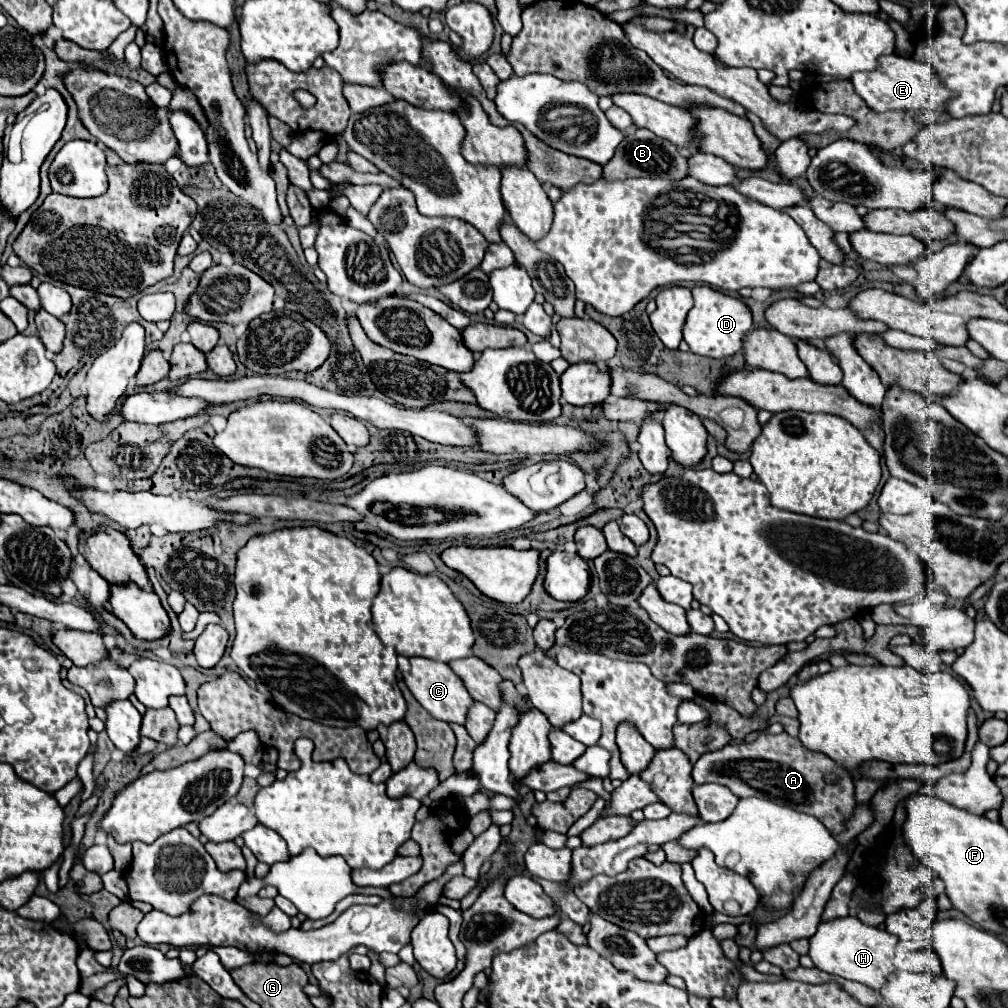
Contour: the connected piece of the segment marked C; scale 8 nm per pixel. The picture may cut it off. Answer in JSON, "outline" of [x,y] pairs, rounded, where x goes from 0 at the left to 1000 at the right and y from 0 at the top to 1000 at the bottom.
{"outline":[[[409,652],[407,654],[409,664],[405,668],[401,668],[401,676],[407,684],[407,688],[413,691],[413,695],[433,713],[442,715],[442,717],[454,717],[460,719],[462,717],[462,709],[464,703],[468,701],[470,693],[466,691],[466,688],[462,686],[458,674],[446,664],[446,660],[440,658],[433,658],[433,656],[421,656],[421,652]]]}

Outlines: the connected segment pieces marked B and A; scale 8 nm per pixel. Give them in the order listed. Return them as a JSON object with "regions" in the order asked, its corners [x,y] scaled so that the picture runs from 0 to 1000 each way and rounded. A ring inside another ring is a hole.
{"regions":[[[[631,128],[629,132],[619,136],[619,140],[611,148],[611,156],[607,156],[603,164],[599,164],[599,178],[609,180],[623,176],[645,176],[645,178],[655,176],[655,178],[673,180],[683,176],[683,158],[665,140],[651,136],[643,128]]],[[[754,727],[744,737],[724,737],[714,745],[698,747],[688,759],[688,777],[712,777],[722,781],[730,791],[754,791],[770,795],[772,799],[782,799],[794,807],[810,811],[817,820],[823,822],[825,828],[829,828],[837,824],[841,811],[845,811],[849,793],[845,773],[835,767],[829,779],[821,779],[817,775],[821,765],[835,763],[819,749],[800,745],[792,731],[784,731],[782,727]]]]}

